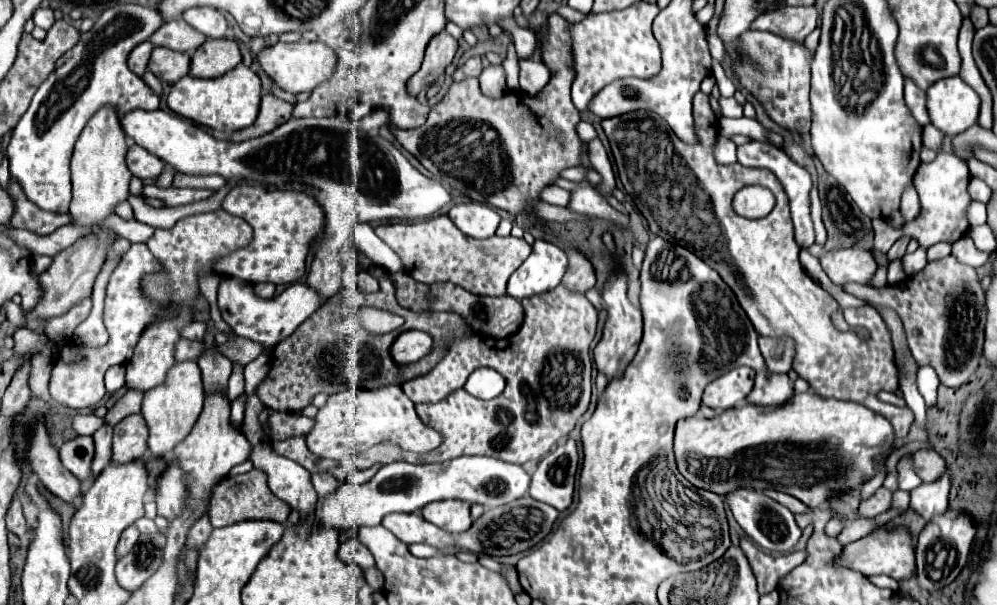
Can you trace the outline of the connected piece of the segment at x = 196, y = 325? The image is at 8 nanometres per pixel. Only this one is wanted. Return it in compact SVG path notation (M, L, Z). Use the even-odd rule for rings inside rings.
M189 322L189 324L180 331L180 335L189 340L203 340L205 330L207 330L205 322Z

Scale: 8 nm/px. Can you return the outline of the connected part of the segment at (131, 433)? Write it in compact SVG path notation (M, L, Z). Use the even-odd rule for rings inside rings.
M131 414L115 426L113 434L113 462L127 464L141 460L147 452L147 426L141 414Z

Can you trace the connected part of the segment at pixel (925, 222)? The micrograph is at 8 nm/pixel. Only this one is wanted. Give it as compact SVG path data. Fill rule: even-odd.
M939 152L937 158L929 164L921 164L919 170L915 172L915 190L919 195L921 212L919 216L905 224L903 234L913 236L919 243L917 252L906 254L903 261L903 270L906 275L911 276L922 270L927 264L926 250L929 246L937 242L947 242L953 244L969 231L969 222L967 220L967 206L971 202L967 184L969 184L969 168L963 160L955 158L953 154Z

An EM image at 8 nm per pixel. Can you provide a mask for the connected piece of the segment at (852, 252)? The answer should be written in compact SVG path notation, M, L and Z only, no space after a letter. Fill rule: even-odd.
M843 248L831 250L821 256L821 266L833 284L843 286L847 282L867 284L875 270L875 258L869 250L863 248Z

